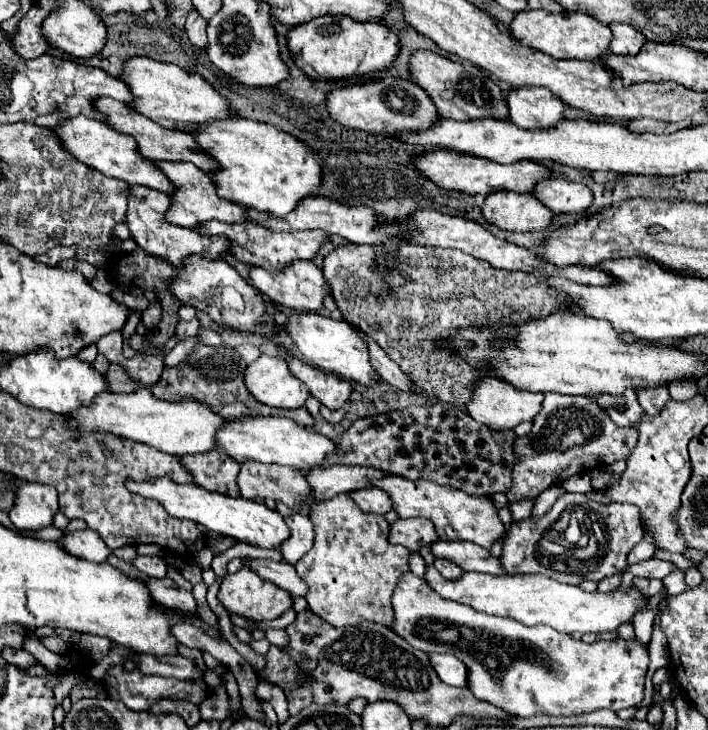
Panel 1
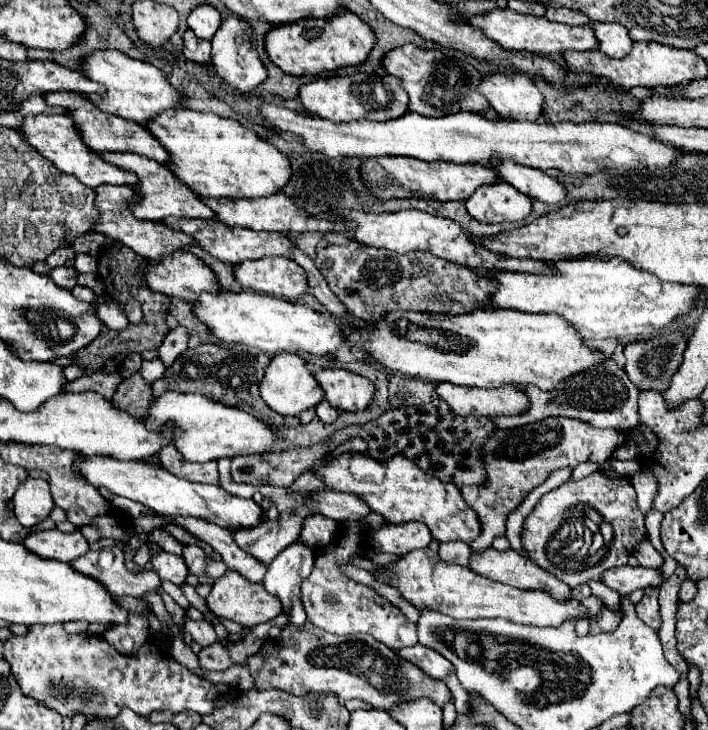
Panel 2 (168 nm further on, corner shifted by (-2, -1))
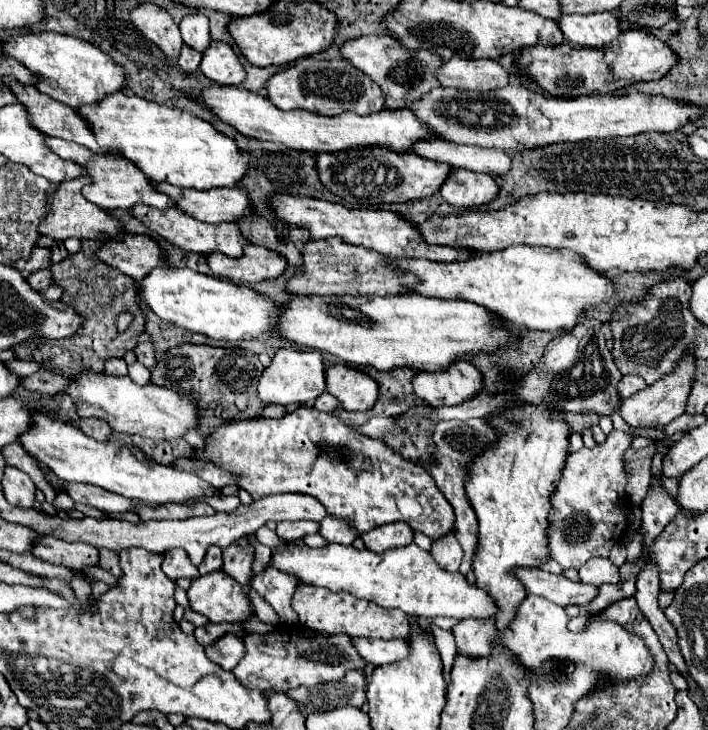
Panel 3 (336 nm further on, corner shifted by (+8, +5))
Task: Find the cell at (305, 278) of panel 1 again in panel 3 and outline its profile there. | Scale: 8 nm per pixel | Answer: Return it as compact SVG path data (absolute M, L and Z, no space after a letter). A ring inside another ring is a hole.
M247 243L239 259L229 259L221 253L209 253L207 265L215 277L229 279L233 283L257 283L279 277L285 271L287 261L277 251Z

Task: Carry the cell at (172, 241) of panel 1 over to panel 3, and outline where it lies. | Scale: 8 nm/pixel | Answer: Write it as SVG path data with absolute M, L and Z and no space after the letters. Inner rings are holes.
M77 177L69 181L61 181L53 193L47 197L47 217L39 225L39 235L53 237L57 241L65 241L67 237L77 237L77 239L117 239L123 233L123 227L119 221L115 221L111 215L107 215L103 209L97 205L89 203L81 195L81 187L91 183L89 177Z

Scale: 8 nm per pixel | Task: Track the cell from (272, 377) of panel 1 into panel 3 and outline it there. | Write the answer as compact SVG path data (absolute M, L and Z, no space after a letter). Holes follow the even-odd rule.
M279 349L271 365L263 371L259 379L259 397L263 403L309 403L315 401L325 391L325 365L319 351L297 351L297 349Z

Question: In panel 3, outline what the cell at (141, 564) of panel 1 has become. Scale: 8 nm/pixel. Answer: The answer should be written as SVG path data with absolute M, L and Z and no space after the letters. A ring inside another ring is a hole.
M169 549L165 551L165 559L163 559L163 573L175 581L179 577L187 577L187 579L195 579L199 577L197 567L189 561L189 555L183 549Z

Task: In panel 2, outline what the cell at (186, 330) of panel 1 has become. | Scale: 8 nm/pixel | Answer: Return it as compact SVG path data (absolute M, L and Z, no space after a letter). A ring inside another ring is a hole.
M175 327L167 333L167 337L163 339L161 347L157 349L159 351L159 357L161 361L169 367L185 349L187 349L187 343L189 343L189 331L185 327Z

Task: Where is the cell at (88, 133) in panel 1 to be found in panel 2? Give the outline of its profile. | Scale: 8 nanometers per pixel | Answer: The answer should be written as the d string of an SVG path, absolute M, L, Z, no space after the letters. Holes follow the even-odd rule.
M27 115L21 125L21 131L27 137L27 141L59 171L75 175L87 187L99 187L103 183L111 183L111 185L135 183L135 175L131 175L131 171L119 171L117 167L111 167L111 163L103 161L99 153L91 151L83 143L83 137L79 137L79 129L75 127L75 121L69 115Z

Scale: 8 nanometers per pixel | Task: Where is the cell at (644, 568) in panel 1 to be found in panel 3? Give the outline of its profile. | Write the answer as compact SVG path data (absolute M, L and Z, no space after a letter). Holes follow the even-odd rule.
M589 559L579 569L579 579L583 583L591 583L591 585L617 583L619 581L619 569L609 559Z

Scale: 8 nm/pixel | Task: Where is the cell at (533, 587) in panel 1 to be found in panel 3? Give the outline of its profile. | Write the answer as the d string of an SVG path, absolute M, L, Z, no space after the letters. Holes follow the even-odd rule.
M287 543L273 549L267 565L295 575L299 585L325 587L333 593L347 591L353 597L369 599L387 609L401 609L407 615L419 615L427 619L448 617L461 621L469 617L487 619L497 611L495 601L487 597L485 591L469 585L461 573L445 573L439 569L431 553L419 549L415 543L401 549L389 549L385 553L373 553L369 549L359 551L351 545L337 543L327 543L321 549Z

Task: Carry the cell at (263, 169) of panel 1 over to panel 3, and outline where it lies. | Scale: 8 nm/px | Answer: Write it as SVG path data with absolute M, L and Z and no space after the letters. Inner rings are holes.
M123 91L111 93L97 105L81 105L77 113L93 129L101 149L119 151L155 183L167 181L177 187L191 187L199 191L235 187L249 165L249 157L239 151L237 143L215 131L203 119L175 107L145 101L137 95L127 95Z

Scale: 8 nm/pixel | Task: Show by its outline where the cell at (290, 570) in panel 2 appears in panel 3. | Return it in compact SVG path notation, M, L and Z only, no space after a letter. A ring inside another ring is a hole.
M265 567L261 573L257 573L251 581L253 591L263 597L279 615L283 625L297 625L299 617L291 607L291 597L297 589L295 577L281 573L277 569Z

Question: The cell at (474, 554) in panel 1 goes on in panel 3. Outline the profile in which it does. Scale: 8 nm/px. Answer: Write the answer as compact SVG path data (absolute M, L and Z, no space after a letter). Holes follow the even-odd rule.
M517 569L517 577L523 581L531 595L545 597L555 605L579 605L587 607L593 597L597 597L599 589L595 585L587 585L581 581L569 581L563 575L553 575L543 569Z

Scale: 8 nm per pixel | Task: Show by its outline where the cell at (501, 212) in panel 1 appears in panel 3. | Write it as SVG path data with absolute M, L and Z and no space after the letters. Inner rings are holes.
M453 167L439 193L447 203L455 207L477 207L489 203L497 195L497 189L499 185L491 175Z

